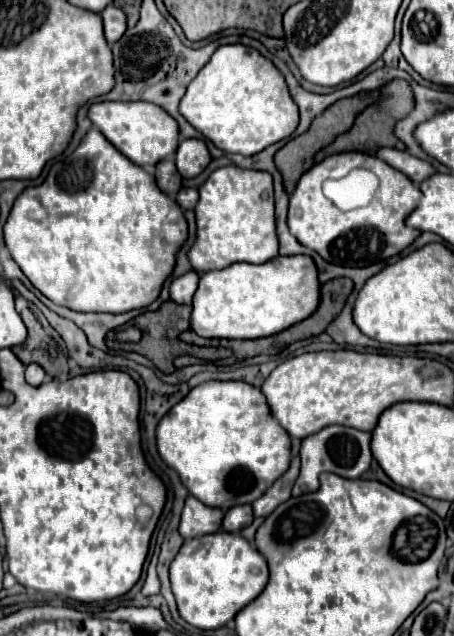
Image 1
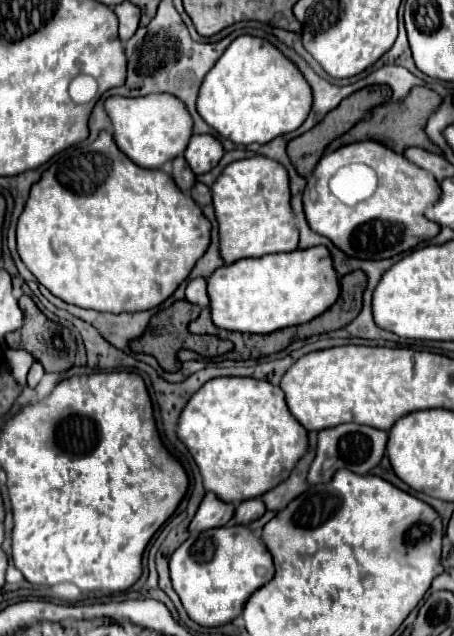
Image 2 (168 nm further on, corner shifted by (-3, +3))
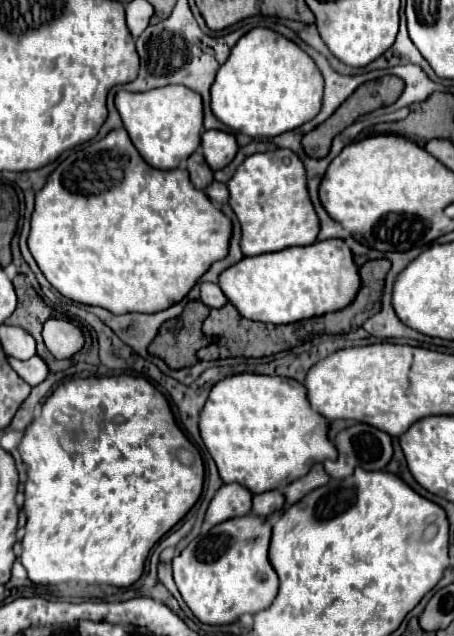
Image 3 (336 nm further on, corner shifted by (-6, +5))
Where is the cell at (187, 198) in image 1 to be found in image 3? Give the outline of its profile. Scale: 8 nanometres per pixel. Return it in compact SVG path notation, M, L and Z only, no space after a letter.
M212 181L204 191L206 191L206 195L210 197L210 201L216 203L216 205L222 205L222 203L228 201L228 193L226 193L226 185L224 185L224 183Z

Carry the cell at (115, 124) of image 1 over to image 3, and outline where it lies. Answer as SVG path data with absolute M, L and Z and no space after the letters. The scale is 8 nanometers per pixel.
M168 85L146 93L118 91L114 103L134 147L148 165L156 169L174 169L198 149L204 117L202 99L184 85Z

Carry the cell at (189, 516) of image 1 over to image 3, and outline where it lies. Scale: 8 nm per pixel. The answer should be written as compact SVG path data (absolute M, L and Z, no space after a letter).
M222 485L208 505L204 523L218 525L226 519L242 517L250 513L250 501L252 501L252 493L242 489L242 485Z

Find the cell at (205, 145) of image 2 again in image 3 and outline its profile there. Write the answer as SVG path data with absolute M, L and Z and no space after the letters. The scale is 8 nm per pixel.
M204 131L202 133L202 153L212 171L224 169L236 155L238 145L234 135L224 131Z

